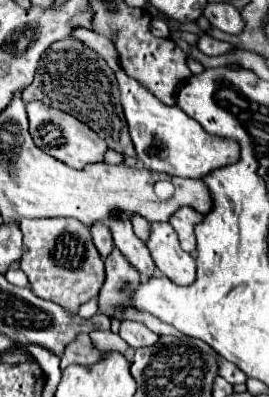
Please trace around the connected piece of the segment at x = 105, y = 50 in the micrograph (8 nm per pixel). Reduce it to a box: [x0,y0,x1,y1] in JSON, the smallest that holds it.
[71,26,121,72]

